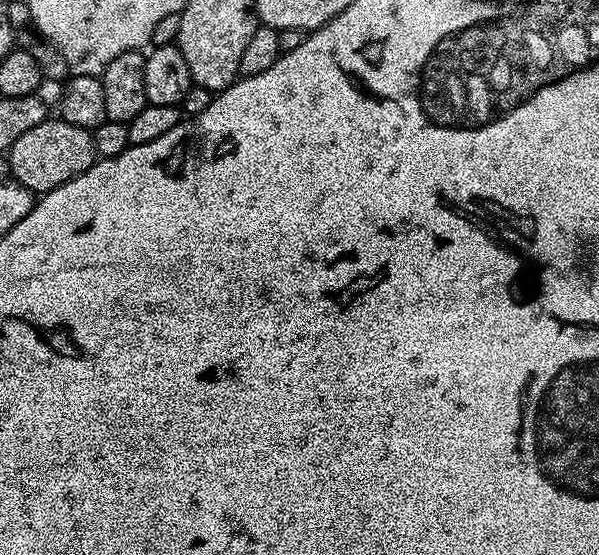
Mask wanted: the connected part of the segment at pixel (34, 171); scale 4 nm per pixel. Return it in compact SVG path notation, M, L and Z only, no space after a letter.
M49 118L43 120L38 126L34 126L34 130L26 130L26 134L22 134L22 138L18 138L18 142L14 142L14 146L8 149L6 159L14 178L18 178L22 186L26 186L33 194L43 194L78 178L78 174L90 170L90 166L96 163L98 157L89 129L70 126L70 122L59 118Z

